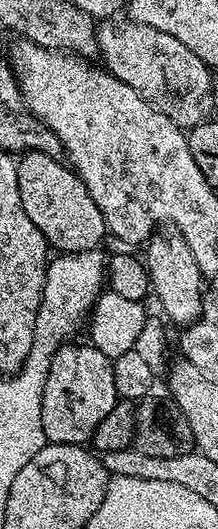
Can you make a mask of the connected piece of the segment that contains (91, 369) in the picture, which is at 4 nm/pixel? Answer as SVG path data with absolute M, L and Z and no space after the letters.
M87 342L56 347L44 381L43 425L48 443L87 444L117 402L112 364L99 348Z

